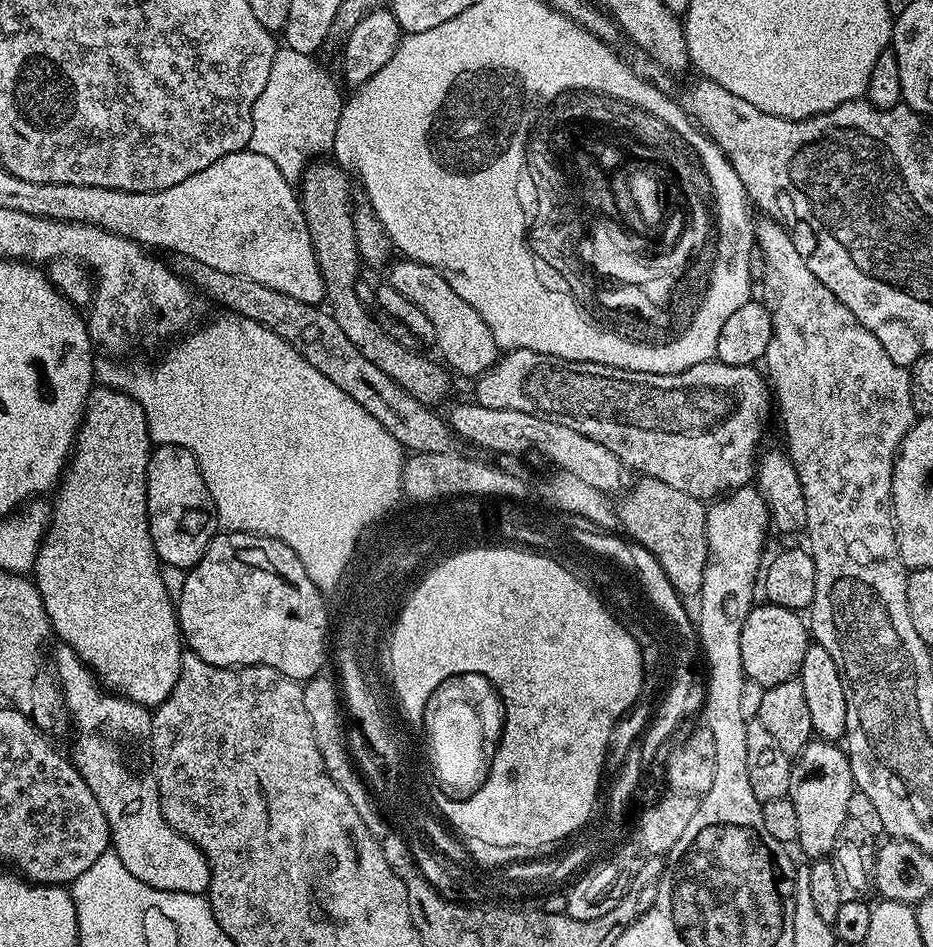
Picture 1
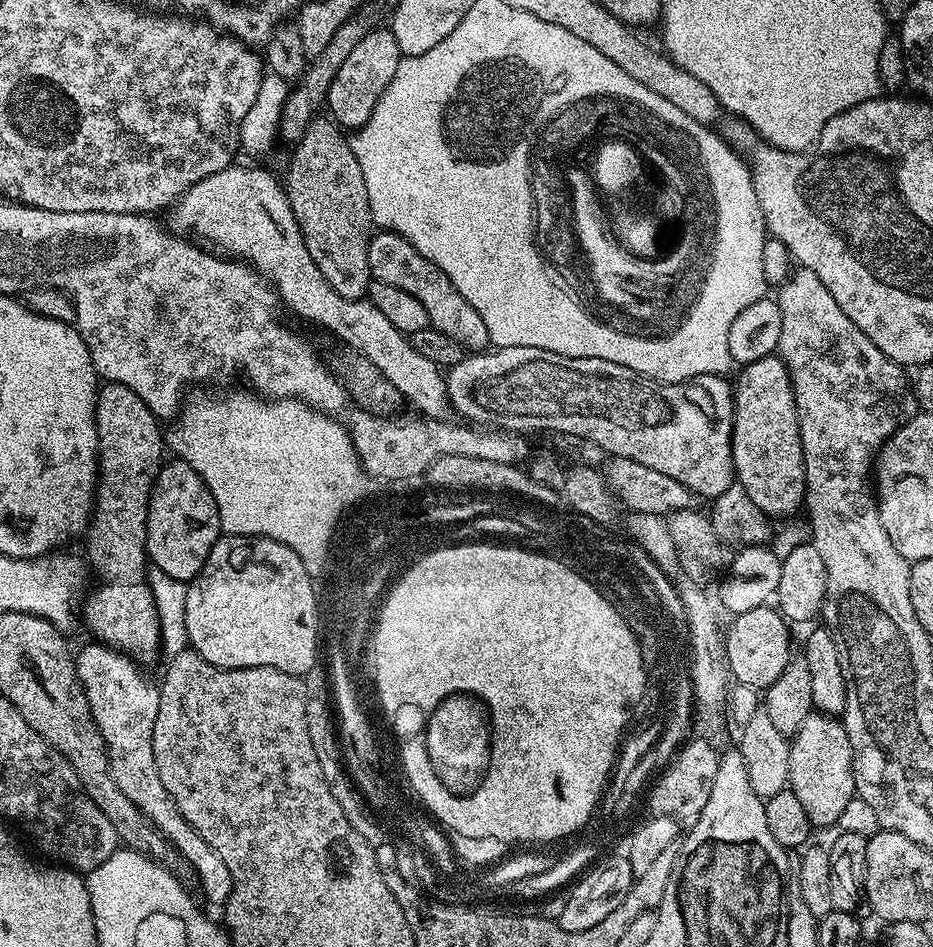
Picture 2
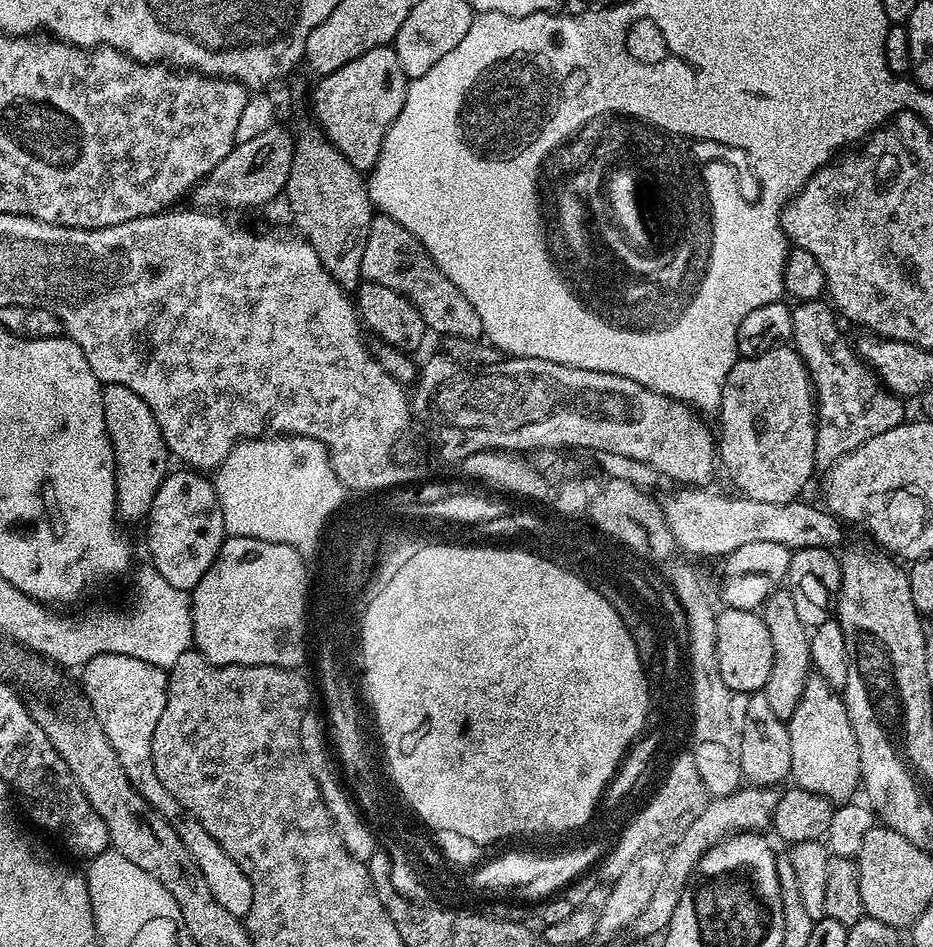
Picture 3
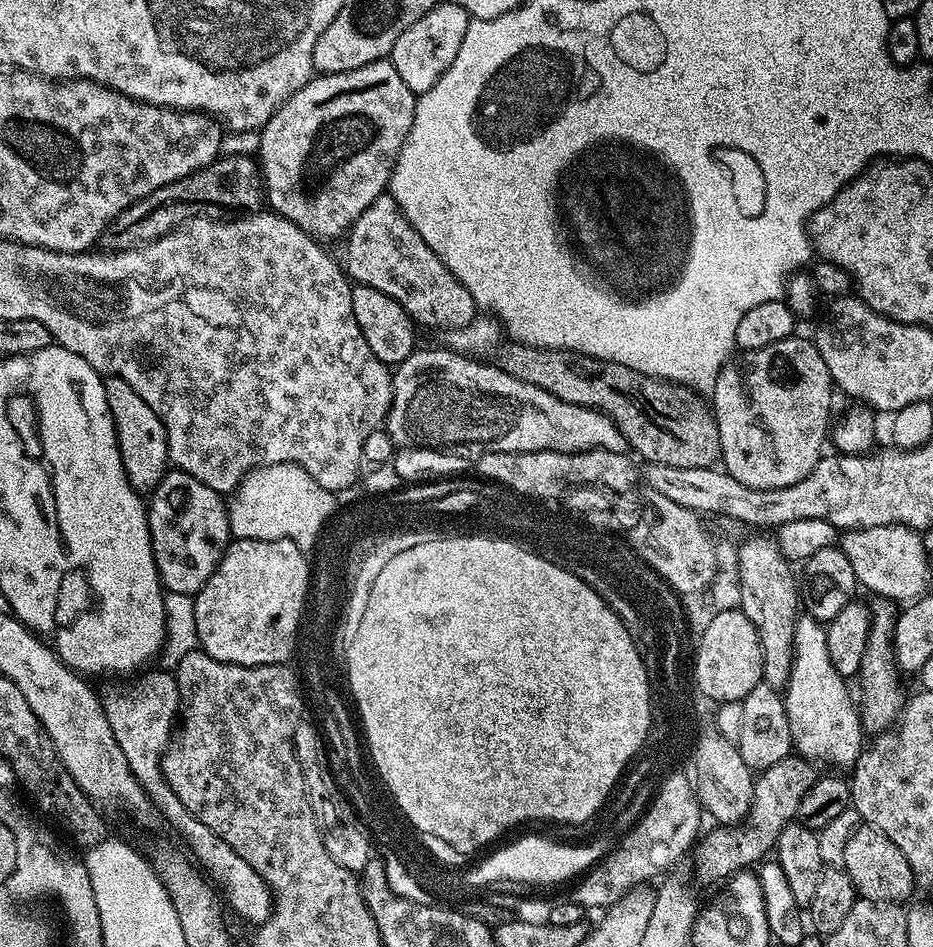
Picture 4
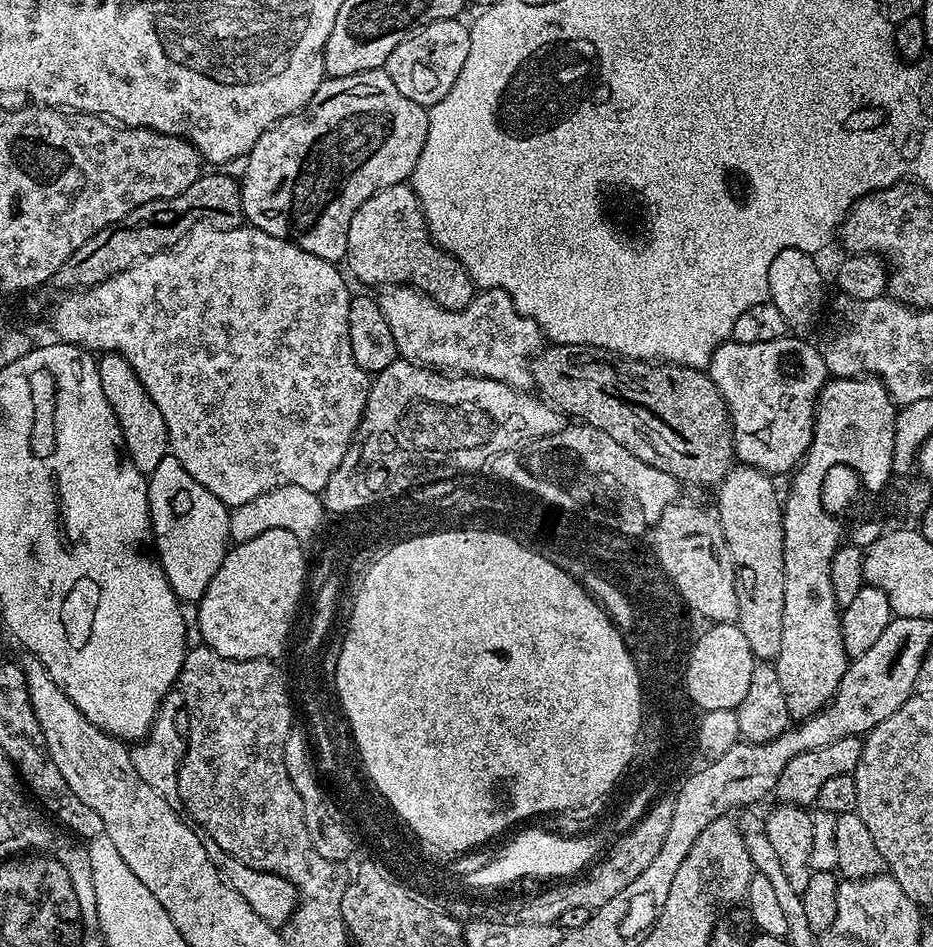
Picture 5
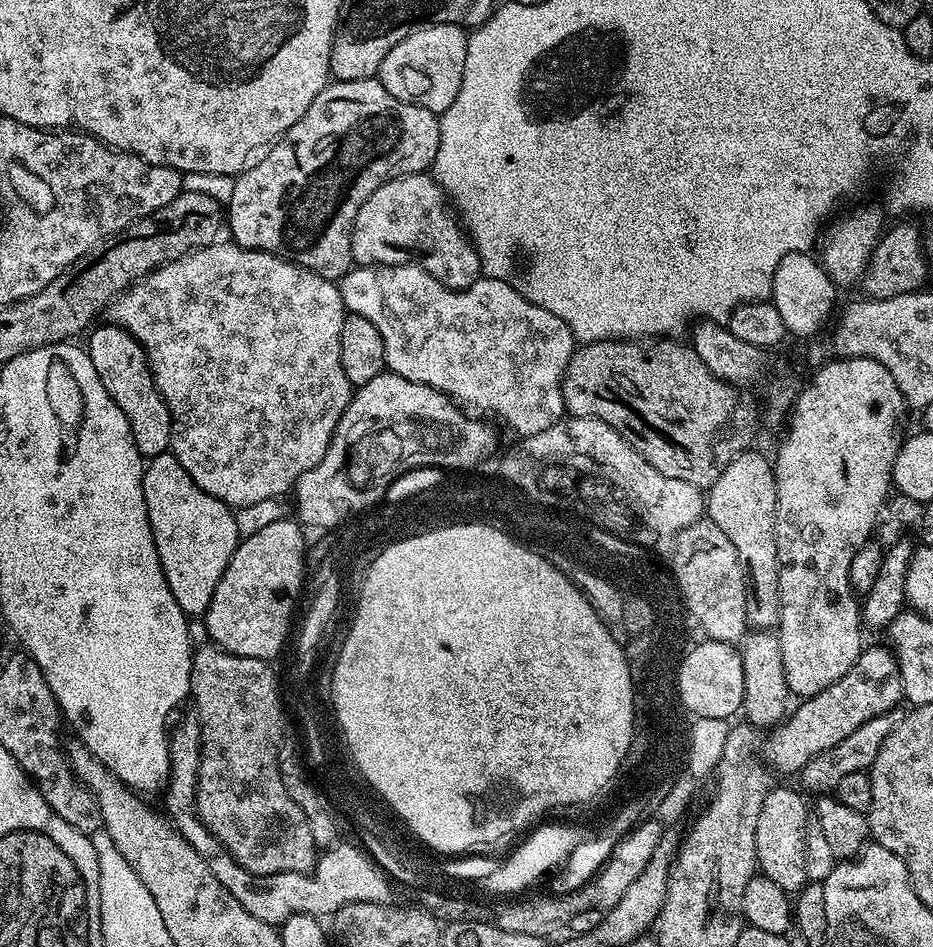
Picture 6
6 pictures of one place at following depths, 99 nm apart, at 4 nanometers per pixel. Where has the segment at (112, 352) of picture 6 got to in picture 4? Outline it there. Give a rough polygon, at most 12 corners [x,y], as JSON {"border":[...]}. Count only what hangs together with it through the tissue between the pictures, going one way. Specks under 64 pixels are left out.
{"border":[[122,378],[104,380],[122,466],[151,494],[170,468],[158,414]]}

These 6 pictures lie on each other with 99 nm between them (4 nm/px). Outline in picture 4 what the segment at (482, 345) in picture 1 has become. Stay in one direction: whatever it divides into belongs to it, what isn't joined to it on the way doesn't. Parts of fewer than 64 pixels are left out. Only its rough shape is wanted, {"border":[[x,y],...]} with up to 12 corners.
{"border":[[391,194],[347,233],[347,275],[417,325],[476,319],[470,290]]}

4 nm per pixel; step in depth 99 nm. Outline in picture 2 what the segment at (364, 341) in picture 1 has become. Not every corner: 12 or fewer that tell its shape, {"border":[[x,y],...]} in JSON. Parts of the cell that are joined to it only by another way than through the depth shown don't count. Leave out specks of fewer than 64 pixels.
{"border":[[313,115],[282,175],[322,278],[361,299],[372,281],[362,166]]}

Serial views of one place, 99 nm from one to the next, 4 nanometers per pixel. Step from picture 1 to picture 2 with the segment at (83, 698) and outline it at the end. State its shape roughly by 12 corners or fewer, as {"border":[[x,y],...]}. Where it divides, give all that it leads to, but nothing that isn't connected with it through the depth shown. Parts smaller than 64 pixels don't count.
{"border":[[91,642],[76,677],[114,786],[192,867],[210,903],[226,862],[182,818],[154,766],[159,687]]}

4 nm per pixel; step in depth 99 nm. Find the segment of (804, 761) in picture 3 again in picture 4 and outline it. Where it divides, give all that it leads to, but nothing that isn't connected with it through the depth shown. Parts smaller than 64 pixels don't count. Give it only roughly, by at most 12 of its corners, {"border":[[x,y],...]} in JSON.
{"border":[[801,615],[782,689],[792,747],[848,770],[866,744],[827,627]]}

